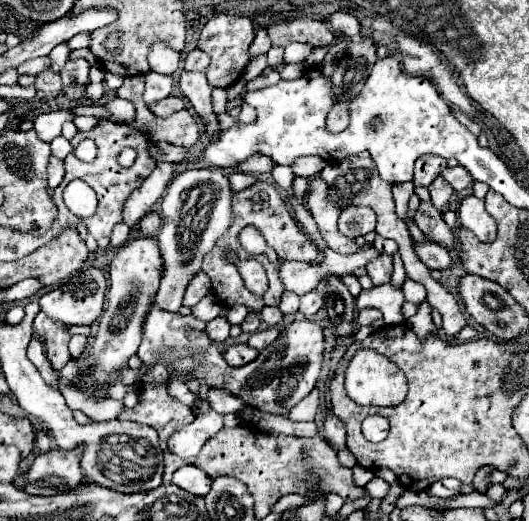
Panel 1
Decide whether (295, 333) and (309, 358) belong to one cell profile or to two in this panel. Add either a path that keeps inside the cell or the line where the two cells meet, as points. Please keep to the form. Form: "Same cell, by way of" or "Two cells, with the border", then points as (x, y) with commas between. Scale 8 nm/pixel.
Same cell, by way of (310, 342)

